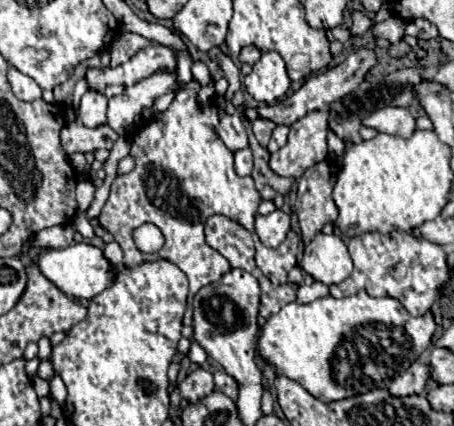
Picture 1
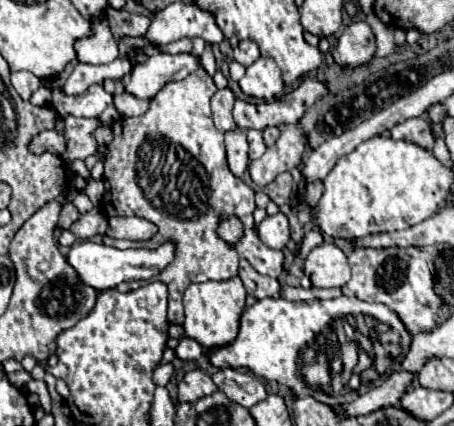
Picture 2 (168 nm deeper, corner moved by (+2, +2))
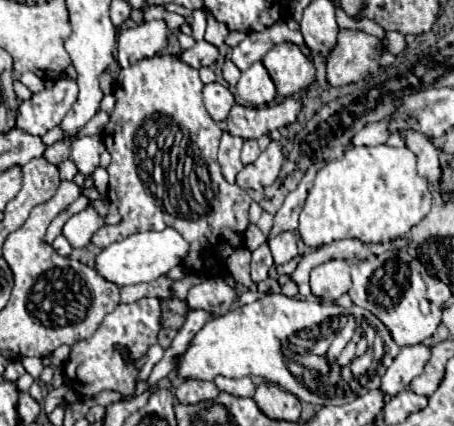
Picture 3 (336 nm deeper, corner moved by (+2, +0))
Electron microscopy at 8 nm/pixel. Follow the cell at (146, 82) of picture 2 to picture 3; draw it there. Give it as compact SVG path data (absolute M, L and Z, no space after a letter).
M205 40L197 42L193 48L179 54L181 62L185 62L187 66L191 66L195 70L199 70L203 66L211 66L217 60L217 56L219 56L217 48L213 44L209 44L209 42L205 42Z

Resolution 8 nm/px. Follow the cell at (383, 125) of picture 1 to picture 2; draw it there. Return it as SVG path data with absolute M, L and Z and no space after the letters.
M409 118L403 124L397 124L391 130L391 136L395 140L407 140L407 142L417 142L417 146L425 146L425 150L433 150L433 134L431 134L431 124L423 118Z

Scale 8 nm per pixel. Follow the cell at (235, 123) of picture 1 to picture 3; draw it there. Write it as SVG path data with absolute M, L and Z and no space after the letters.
M219 82L207 84L207 86L203 88L203 102L205 102L207 112L211 114L211 118L213 118L215 122L227 120L227 114L229 114L229 110L231 110L231 106L235 104L231 90L229 90L227 86L219 84Z

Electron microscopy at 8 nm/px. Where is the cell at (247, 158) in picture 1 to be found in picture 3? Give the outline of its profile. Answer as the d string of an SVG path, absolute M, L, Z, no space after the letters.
M219 122L219 127L222 130L221 146L219 146L219 164L221 164L225 180L233 184L235 176L243 170L243 164L241 164L241 158L239 158L243 138L229 134L226 122Z

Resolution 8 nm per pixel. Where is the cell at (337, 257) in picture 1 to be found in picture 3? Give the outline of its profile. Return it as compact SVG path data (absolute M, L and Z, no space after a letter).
M329 260L311 270L311 292L325 300L337 300L351 288L349 264L345 260Z

